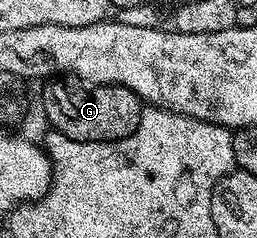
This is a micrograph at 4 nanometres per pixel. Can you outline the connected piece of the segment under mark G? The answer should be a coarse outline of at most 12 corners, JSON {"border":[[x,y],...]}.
{"border":[[68,74],[44,82],[50,126],[112,143],[141,125],[128,87]]}

